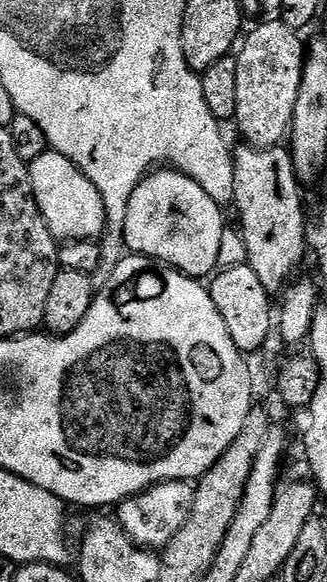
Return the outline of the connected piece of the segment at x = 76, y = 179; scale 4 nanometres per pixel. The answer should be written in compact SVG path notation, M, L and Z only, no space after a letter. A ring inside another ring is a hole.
M53 152L36 156L36 160L29 163L29 167L34 199L52 236L62 244L101 239L106 233L106 209L92 180L88 180L88 176L84 176L84 172L76 168L76 164Z

